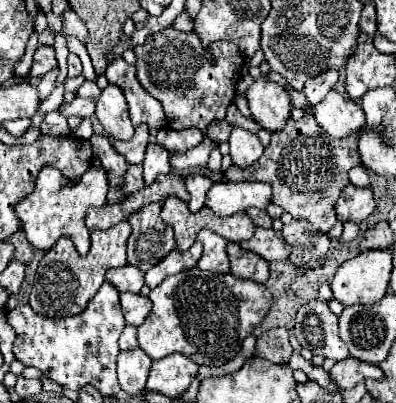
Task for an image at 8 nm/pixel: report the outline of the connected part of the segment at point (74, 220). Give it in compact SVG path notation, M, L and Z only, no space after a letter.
M48 166L44 168L38 178L36 178L36 188L32 194L22 198L16 204L16 216L22 222L22 230L26 232L26 238L32 246L40 250L50 250L52 244L60 236L70 236L72 242L76 244L76 250L84 256L88 254L90 248L90 232L86 228L86 210L88 206L102 206L106 204L106 194L108 194L108 170L102 166L90 166L84 176L78 180L66 180L60 170Z

